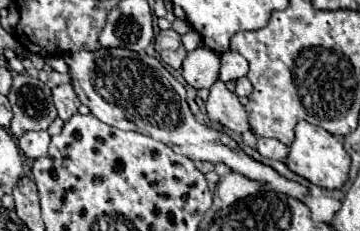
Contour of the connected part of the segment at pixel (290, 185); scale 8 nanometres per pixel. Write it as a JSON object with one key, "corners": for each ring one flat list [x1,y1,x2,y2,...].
{"corners":[[99,49,99,51,77,51,65,53,65,63,73,75,73,89,79,95,81,103,91,109,91,113,107,125,113,125,123,131,137,131,149,135,175,153,185,155,193,161,209,161,209,163,223,163,231,171,255,181,257,185,287,193,291,197,303,199,309,189,297,181,285,179,273,167,255,161,223,131,211,129,195,119,187,101,185,101,185,87,163,67,161,61,149,55,141,55,129,49]]}

